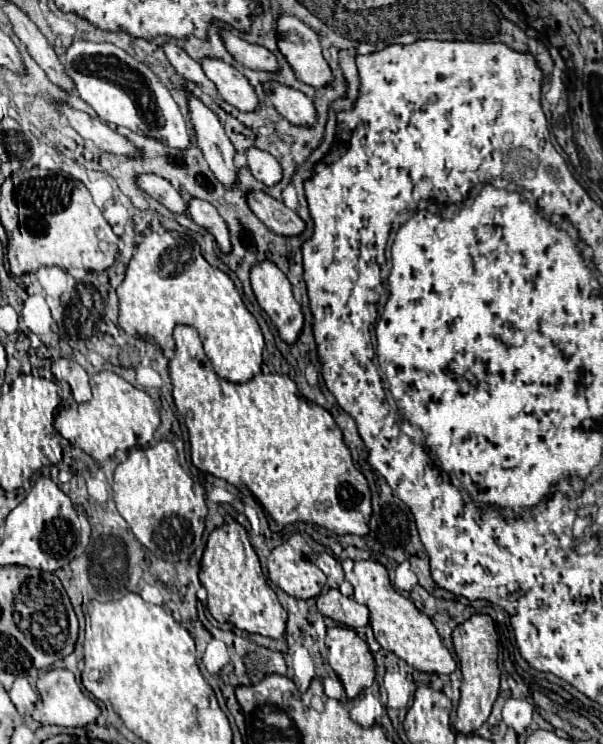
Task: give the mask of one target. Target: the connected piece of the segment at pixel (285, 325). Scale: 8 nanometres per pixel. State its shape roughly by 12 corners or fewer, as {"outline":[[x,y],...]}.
{"outline":[[270,260],[250,270],[258,304],[292,344],[304,318],[284,272]]}

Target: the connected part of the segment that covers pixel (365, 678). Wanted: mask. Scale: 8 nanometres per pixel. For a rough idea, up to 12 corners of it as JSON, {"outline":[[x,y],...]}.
{"outline":[[346,626],[328,628],[328,664],[356,698],[375,682],[368,644]]}

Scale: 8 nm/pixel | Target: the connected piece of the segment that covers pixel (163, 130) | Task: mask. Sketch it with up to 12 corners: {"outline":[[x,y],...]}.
{"outline":[[74,40],[62,64],[104,122],[174,148],[190,138],[146,64]]}

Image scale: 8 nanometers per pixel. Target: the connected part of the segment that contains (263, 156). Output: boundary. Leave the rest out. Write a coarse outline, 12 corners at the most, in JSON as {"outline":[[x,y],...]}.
{"outline":[[256,146],[246,150],[248,168],[266,186],[280,182],[282,168]]}

